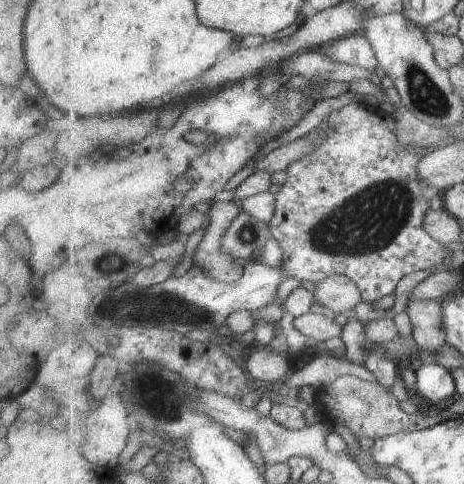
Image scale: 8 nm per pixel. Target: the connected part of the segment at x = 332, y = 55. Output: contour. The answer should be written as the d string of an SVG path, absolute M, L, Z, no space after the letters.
M362 32L346 36L346 38L339 38L318 50L332 62L346 63L365 69L374 69L379 66L376 50L374 50L372 42L368 40L368 36Z

